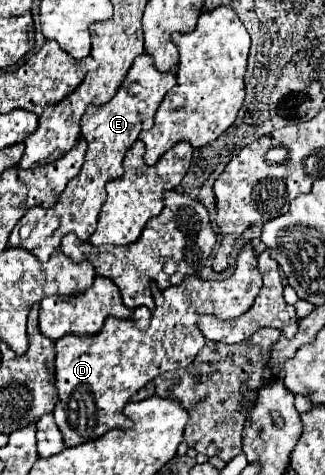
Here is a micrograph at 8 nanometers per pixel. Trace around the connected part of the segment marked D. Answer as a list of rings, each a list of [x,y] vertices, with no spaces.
[[[246,243],[238,257],[234,273],[224,281],[206,281],[198,275],[188,275],[180,285],[164,291],[156,283],[150,285],[156,301],[154,311],[138,307],[128,319],[108,317],[96,335],[66,335],[56,341],[56,387],[58,403],[54,409],[56,425],[64,435],[66,447],[74,447],[98,439],[110,429],[128,429],[132,421],[122,413],[130,397],[154,377],[176,371],[190,361],[204,347],[204,337],[196,319],[212,313],[220,319],[232,319],[246,313],[262,289],[258,273],[258,257],[252,243]]]

